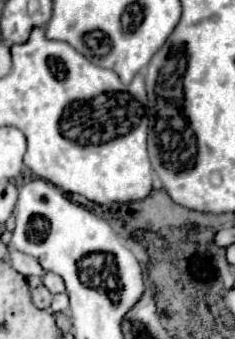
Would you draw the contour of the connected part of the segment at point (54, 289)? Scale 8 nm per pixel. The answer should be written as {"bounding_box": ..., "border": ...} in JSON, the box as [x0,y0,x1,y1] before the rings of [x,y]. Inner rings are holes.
{"bounding_box":[41,273,65,293],"border":[[[45,273],[45,275],[41,277],[41,283],[43,283],[51,293],[61,293],[61,291],[65,291],[63,279],[61,279],[59,275],[55,275],[55,273]]]}

